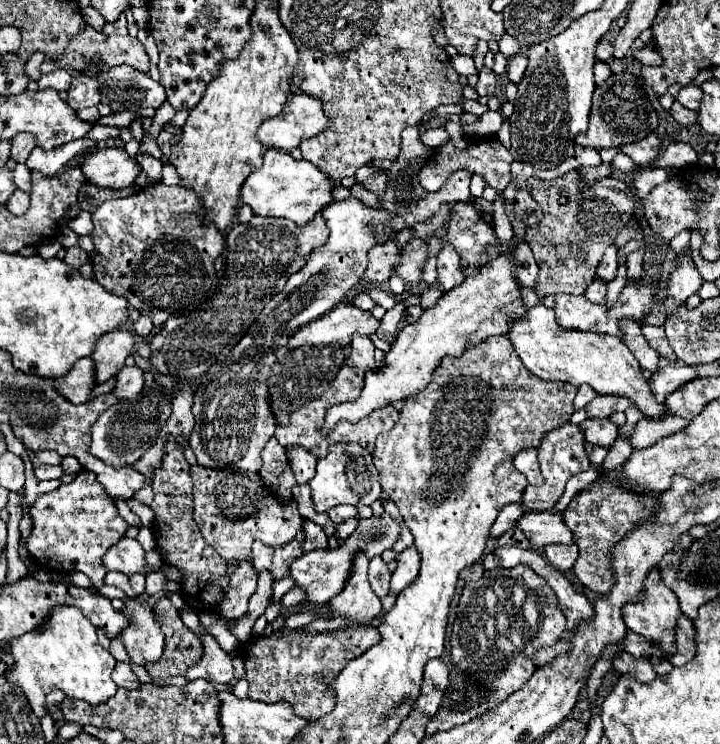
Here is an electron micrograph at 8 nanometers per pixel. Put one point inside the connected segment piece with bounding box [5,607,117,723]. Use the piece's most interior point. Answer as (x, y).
(67, 656)

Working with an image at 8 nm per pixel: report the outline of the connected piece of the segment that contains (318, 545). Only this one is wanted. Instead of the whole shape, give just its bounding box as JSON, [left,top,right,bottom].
[303,521,327,551]

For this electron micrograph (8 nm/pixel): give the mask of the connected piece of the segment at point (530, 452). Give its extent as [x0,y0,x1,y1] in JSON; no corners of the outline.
[513,447,543,485]

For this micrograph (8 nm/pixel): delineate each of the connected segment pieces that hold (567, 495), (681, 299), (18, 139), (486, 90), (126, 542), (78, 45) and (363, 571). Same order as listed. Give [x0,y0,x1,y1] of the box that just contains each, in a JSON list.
[[555,467,604,512],[667,255,703,315],[11,133,37,163],[475,67,495,97],[103,537,149,575],[53,27,149,73],[329,555,381,625]]

